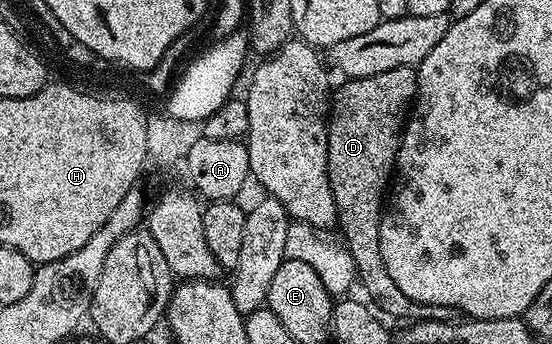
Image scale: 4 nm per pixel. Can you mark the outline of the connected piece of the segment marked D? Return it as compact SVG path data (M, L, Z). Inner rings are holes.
M392 67L392 71L380 71L380 75L351 77L341 83L339 89L337 86L333 90L328 120L328 179L336 199L336 225L339 230L342 228L341 240L354 260L357 284L360 289L362 285L379 314L387 313L401 323L423 320L427 306L417 305L396 287L388 267L384 267L384 255L380 255L384 202L396 168L402 130L418 95L417 68Z

